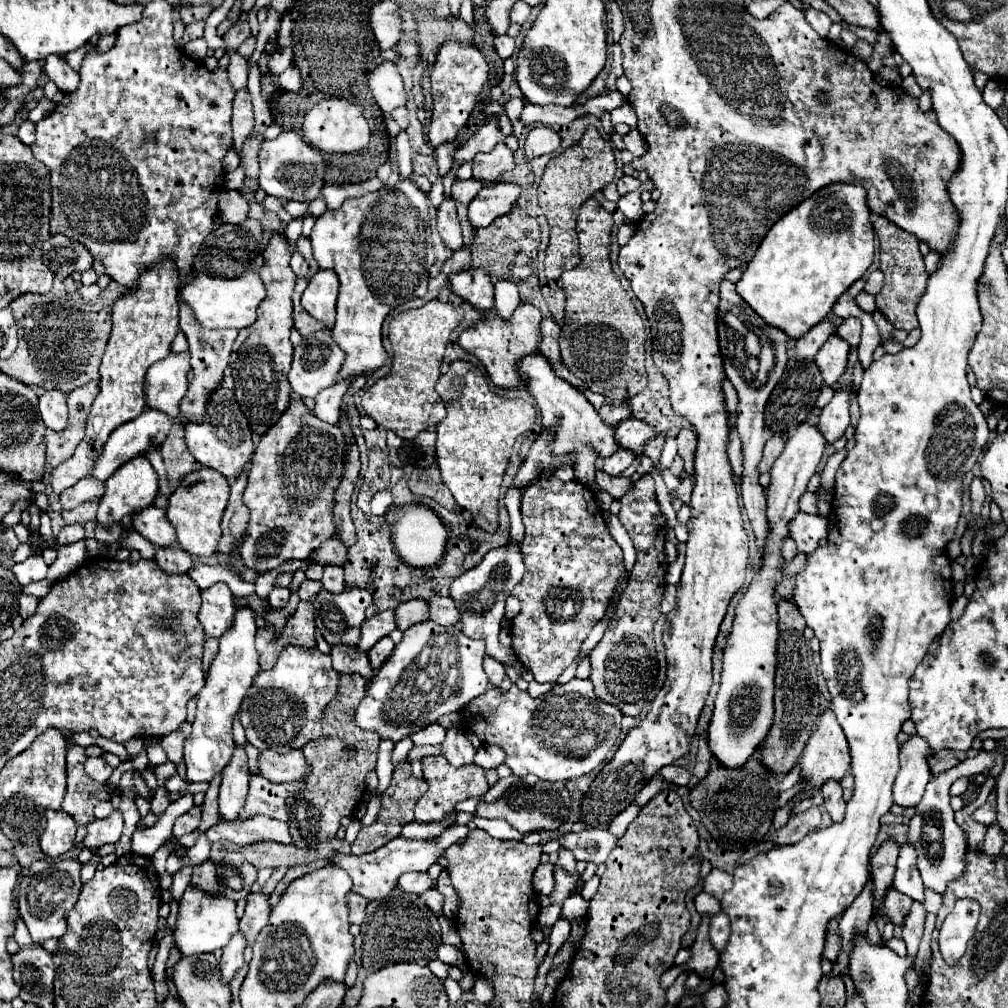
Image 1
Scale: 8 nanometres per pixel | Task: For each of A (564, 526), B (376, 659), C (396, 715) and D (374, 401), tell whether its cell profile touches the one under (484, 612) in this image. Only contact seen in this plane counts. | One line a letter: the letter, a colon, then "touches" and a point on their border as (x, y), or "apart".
A: touches (524, 571)
B: apart
C: touches (472, 637)
D: apart

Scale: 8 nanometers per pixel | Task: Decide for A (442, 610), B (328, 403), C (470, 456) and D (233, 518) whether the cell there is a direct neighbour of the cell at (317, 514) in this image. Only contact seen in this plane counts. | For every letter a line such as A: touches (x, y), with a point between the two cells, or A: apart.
A: apart
B: touches (323, 420)
C: apart
D: touches (245, 504)

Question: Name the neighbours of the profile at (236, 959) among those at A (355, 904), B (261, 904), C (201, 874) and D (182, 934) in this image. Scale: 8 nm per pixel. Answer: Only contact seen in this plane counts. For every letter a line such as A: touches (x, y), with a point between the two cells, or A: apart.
A: apart
B: touches (243, 937)
C: apart
D: touches (230, 939)

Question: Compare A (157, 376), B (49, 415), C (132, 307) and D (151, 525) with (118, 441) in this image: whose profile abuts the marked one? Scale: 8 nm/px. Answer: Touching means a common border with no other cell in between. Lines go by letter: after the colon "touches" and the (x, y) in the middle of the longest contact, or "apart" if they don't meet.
A: touches (160, 411)
B: apart
C: touches (109, 435)
D: apart

